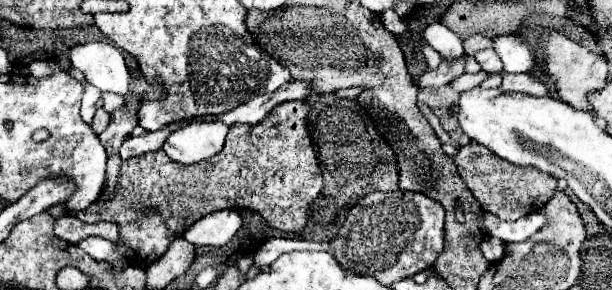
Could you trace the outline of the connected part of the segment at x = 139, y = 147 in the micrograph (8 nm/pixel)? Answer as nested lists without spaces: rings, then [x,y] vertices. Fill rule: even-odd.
[[[182,121],[182,123],[172,123],[160,131],[146,131],[144,135],[140,137],[128,137],[120,149],[120,157],[122,159],[128,159],[128,157],[134,157],[134,155],[142,155],[142,153],[148,153],[148,151],[158,151],[162,149],[166,137],[172,133],[172,131],[178,131],[182,125],[186,125],[190,121]]]

